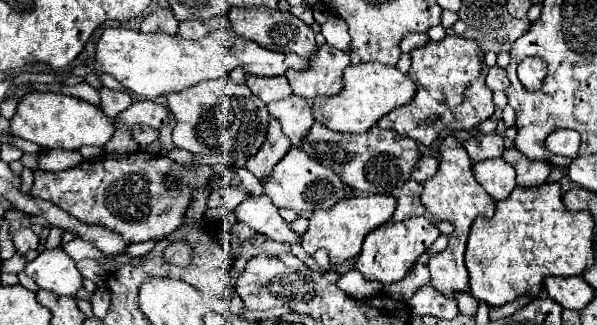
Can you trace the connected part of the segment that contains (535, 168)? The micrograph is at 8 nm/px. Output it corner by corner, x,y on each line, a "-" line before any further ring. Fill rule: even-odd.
506,148
502,154
502,160
514,166
516,170
516,182
524,188
534,188
546,184
546,178
550,174
550,164
542,160
530,160
516,148

